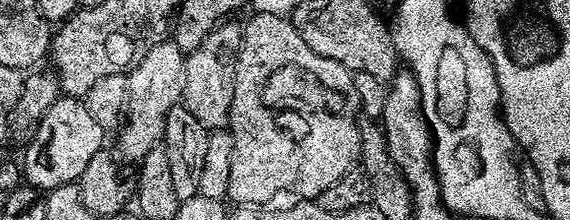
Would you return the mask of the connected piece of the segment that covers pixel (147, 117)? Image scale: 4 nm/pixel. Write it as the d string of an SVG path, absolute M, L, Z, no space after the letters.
M165 41L164 51L152 49L150 51L152 55L146 53L148 63L144 63L144 67L138 65L126 75L128 84L126 122L118 131L121 155L119 158L121 160L139 161L144 159L146 153L150 153L150 149L161 142L166 113L170 113L170 109L181 102L184 94L182 53L177 49L175 42Z

